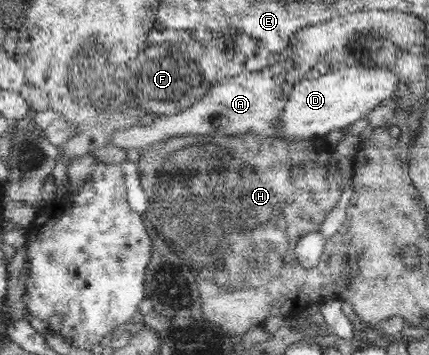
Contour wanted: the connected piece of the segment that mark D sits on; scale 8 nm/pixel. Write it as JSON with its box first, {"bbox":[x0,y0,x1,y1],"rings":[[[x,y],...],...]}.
{"bbox":[273,66,400,143],"rings":[[[351,66],[329,69],[317,79],[303,78],[294,86],[281,115],[273,121],[274,136],[287,143],[303,142],[367,120],[378,105],[397,91],[399,81],[400,77],[389,69]]]}

